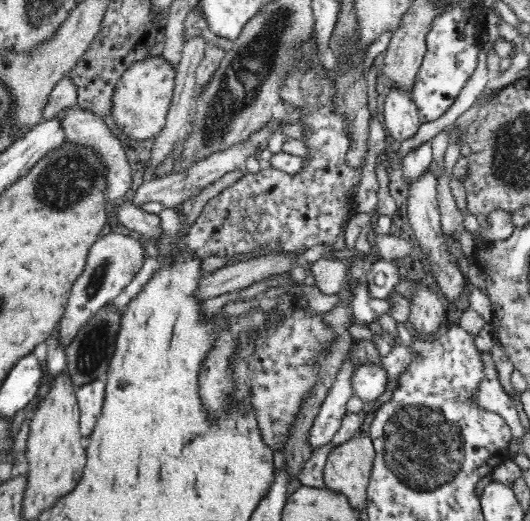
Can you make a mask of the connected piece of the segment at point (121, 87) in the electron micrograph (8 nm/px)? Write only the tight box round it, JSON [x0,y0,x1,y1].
[113,55,176,140]

